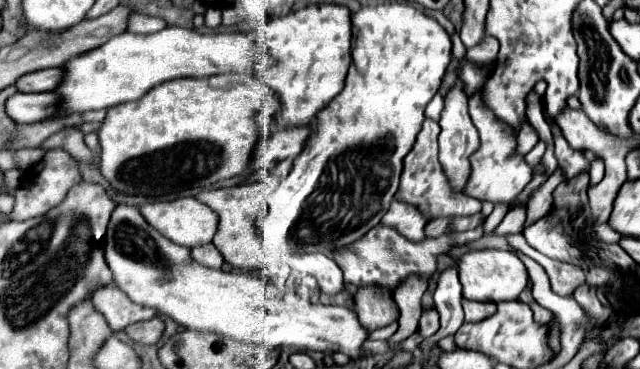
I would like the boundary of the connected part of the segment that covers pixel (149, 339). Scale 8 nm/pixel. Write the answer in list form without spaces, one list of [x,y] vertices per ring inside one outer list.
[[[154,317],[154,319],[148,319],[148,321],[140,321],[140,323],[134,323],[130,327],[124,329],[128,333],[128,337],[136,343],[142,343],[142,345],[156,345],[158,339],[162,337],[164,333],[164,321],[160,317]]]

